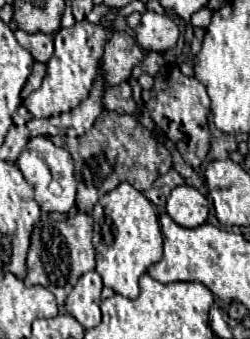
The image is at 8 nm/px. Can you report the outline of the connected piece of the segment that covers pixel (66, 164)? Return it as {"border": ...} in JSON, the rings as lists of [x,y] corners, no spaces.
{"border":[[[33,137],[29,139],[27,147],[21,151],[17,167],[21,169],[25,181],[35,189],[35,201],[39,203],[43,213],[69,213],[75,207],[75,193],[77,181],[73,175],[73,159],[63,149],[51,143],[47,137]]]}

